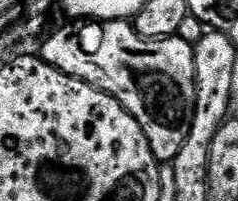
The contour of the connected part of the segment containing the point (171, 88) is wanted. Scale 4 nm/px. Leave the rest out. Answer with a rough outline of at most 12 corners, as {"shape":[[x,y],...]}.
{"shape":[[69,23],[40,58],[115,96],[158,163],[195,117],[194,44]]}

